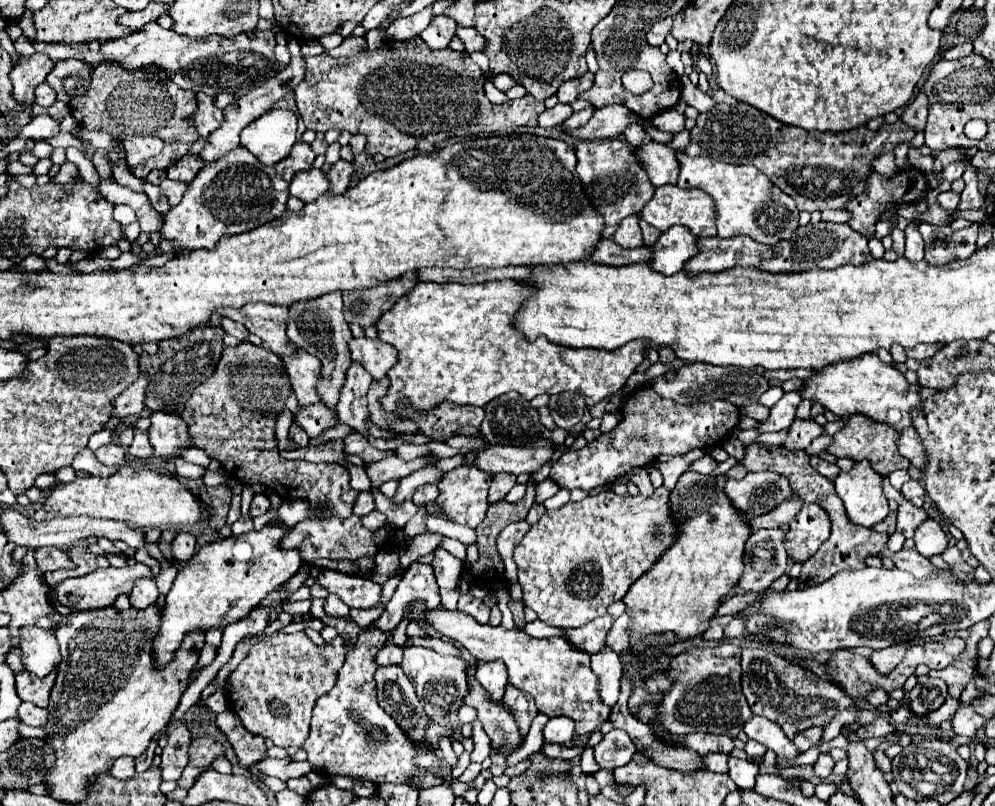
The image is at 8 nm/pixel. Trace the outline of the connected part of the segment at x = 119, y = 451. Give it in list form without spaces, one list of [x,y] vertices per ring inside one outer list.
[[[108,443],[96,451],[96,457],[104,465],[124,465],[126,463],[126,447],[122,447],[118,443]]]

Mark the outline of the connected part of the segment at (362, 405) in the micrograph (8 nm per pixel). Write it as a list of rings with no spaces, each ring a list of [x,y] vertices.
[[[354,361],[346,371],[340,401],[336,405],[340,421],[354,427],[362,435],[366,435],[366,419],[370,415],[366,407],[366,391],[372,381],[372,375],[368,375],[368,371],[358,361]]]

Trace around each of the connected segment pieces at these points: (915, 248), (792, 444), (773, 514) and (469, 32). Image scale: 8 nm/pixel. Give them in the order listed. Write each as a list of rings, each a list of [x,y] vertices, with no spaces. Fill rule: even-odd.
[[[920,217],[912,219],[908,223],[908,227],[904,229],[904,233],[906,233],[904,257],[908,257],[910,261],[922,261],[924,259],[924,241],[922,241],[922,235],[918,233],[918,223],[920,223]]]
[[[794,419],[784,447],[790,449],[790,451],[806,449],[806,447],[808,447],[816,437],[820,437],[820,435],[824,435],[824,427],[818,425],[816,421],[812,421],[812,419],[808,419],[808,421]]]
[[[794,495],[794,497],[788,497],[788,501],[780,503],[780,505],[778,505],[778,507],[774,507],[770,513],[760,515],[760,517],[752,519],[754,531],[756,531],[756,529],[760,529],[760,527],[776,529],[776,527],[780,527],[780,525],[788,523],[790,519],[794,519],[794,517],[798,515],[798,511],[802,509],[802,505],[804,505],[804,503],[802,503],[802,499],[800,499],[800,497],[798,497],[798,499],[796,499],[796,495]]]
[[[458,27],[458,33],[456,33],[462,41],[464,41],[464,49],[468,53],[484,53],[486,49],[486,39],[476,31],[476,29],[464,29],[464,27]]]

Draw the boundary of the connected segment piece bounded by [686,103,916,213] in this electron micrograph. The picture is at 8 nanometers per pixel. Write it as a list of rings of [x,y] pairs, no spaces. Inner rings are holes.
[[[738,103],[734,107],[716,105],[712,111],[700,113],[696,127],[690,129],[690,135],[692,143],[686,151],[688,155],[704,155],[740,165],[754,163],[754,167],[768,175],[772,183],[796,201],[798,211],[812,213],[846,207],[856,195],[866,191],[868,177],[874,171],[874,159],[886,151],[894,151],[898,143],[910,141],[916,131],[898,121],[894,125],[884,123],[880,131],[856,127],[840,133],[808,133],[800,127],[784,125],[748,103]]]

